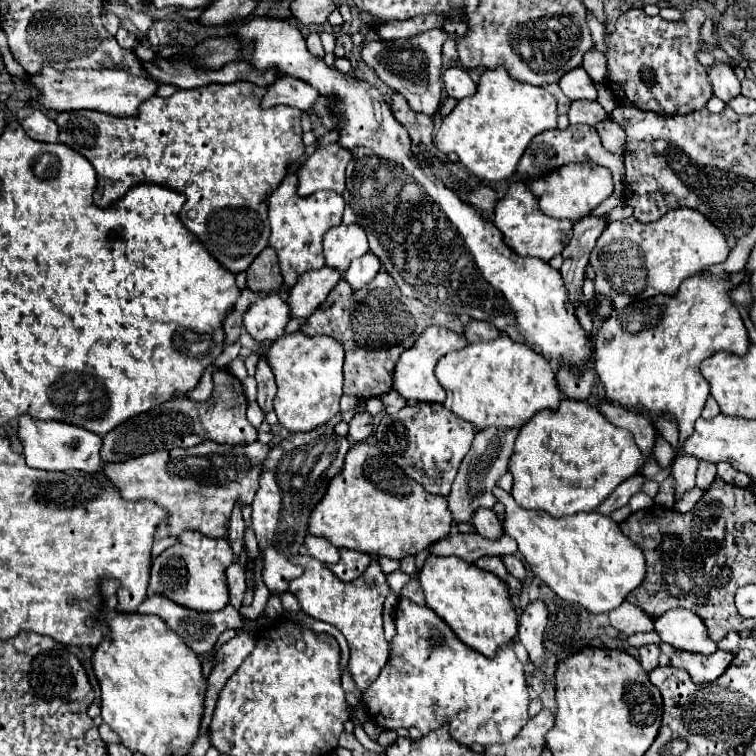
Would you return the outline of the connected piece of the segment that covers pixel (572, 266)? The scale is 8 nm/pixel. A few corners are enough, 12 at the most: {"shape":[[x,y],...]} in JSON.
{"shape":[[604,217],[576,221],[562,251],[562,281],[574,307]]}

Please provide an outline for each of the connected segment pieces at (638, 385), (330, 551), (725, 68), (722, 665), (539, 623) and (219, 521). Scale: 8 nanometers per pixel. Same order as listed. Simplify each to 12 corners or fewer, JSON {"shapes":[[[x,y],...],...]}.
{"shapes":[[[700,273],[614,309],[594,341],[606,399],[678,423],[710,397],[698,369],[744,355],[728,291]],[[308,535],[302,551],[322,563],[336,563],[340,553],[324,537]],[[732,65],[706,67],[714,95],[728,101],[740,93]],[[678,651],[672,665],[684,667],[694,683],[716,681],[734,655],[716,651],[710,657]],[[532,601],[520,615],[518,639],[534,663],[544,655],[548,607]],[[268,445],[146,453],[106,465],[128,501],[152,501],[168,533],[222,537],[250,505]]]}

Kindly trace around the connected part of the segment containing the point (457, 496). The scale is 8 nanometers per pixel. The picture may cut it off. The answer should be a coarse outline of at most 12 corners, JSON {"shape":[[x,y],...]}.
{"shape":[[520,427],[476,433],[448,495],[454,521],[496,505]]}

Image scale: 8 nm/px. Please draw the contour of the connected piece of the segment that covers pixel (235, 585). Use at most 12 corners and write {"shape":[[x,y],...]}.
{"shape":[[232,563],[226,571],[230,605],[240,609],[246,575]]}

